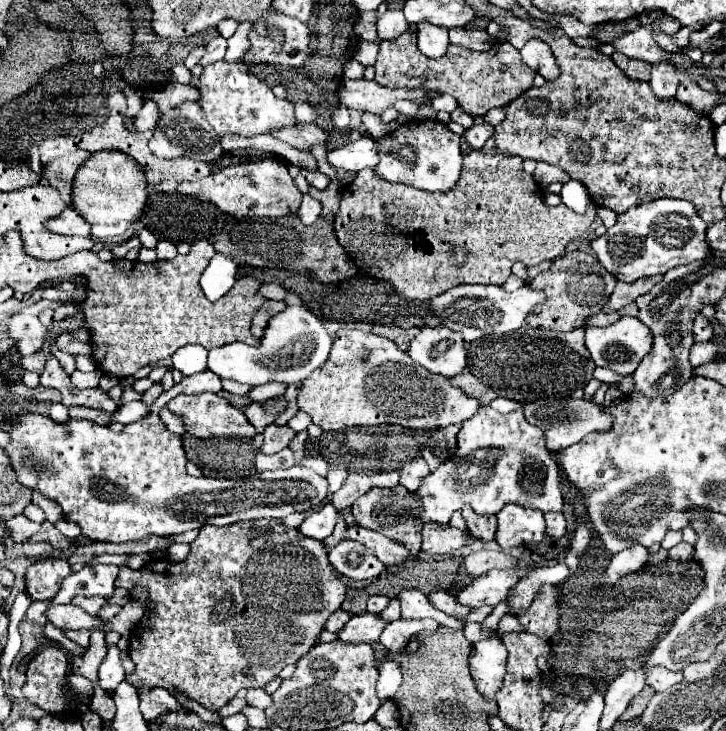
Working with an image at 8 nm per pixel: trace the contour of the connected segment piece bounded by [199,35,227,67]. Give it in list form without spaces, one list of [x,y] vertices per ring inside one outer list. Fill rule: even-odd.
[[[221,35],[215,37],[213,41],[209,41],[209,43],[205,45],[205,55],[199,59],[199,65],[205,67],[205,65],[209,65],[209,63],[221,61],[221,59],[225,57],[225,49],[227,49],[227,41],[225,41]]]

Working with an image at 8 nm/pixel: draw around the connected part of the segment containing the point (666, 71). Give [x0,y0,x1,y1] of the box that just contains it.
[649,63,679,99]

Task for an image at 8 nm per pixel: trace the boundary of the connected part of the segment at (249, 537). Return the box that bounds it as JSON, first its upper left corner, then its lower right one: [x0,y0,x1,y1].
[115,519,347,711]

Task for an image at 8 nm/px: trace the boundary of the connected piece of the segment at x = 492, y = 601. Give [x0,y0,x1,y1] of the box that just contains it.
[455,569,521,607]

